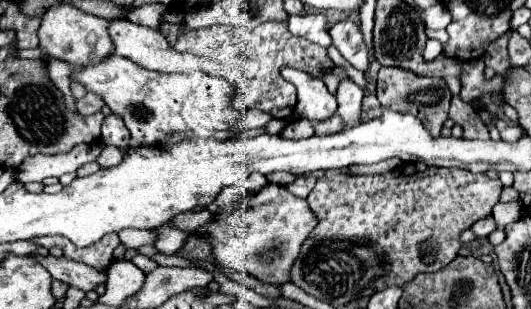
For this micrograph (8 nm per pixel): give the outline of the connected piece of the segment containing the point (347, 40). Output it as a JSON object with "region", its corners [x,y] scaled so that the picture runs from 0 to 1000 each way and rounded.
{"region":[[[637,68],[621,87],[625,146],[644,172],[644,184],[667,210],[674,230],[685,230],[693,210],[689,146],[682,133],[678,87],[667,68]]]}

